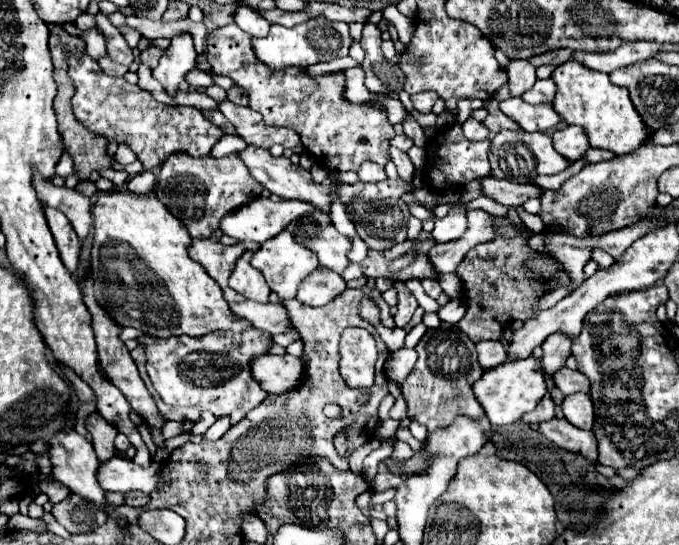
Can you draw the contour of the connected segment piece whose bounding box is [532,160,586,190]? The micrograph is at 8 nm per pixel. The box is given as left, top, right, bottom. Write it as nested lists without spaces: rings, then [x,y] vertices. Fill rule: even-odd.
[[[576,160],[572,166],[568,166],[564,172],[558,174],[550,174],[550,176],[536,176],[532,180],[532,184],[536,184],[542,190],[558,190],[562,186],[564,180],[568,180],[570,176],[574,176],[578,170],[582,170],[586,166],[586,160]]]

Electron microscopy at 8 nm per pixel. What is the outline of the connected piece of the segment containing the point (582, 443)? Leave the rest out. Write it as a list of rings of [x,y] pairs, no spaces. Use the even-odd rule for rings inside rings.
[[[552,418],[548,422],[542,422],[540,434],[544,434],[558,448],[582,454],[592,464],[596,464],[596,460],[598,460],[594,432],[592,430],[580,430],[580,428],[572,426],[566,418],[560,418],[560,420]]]

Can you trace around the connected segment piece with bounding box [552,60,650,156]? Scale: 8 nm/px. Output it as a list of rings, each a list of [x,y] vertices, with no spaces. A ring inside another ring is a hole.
[[[572,60],[558,66],[552,74],[552,80],[558,86],[558,92],[554,96],[554,110],[568,122],[582,126],[590,138],[592,148],[610,150],[616,156],[624,156],[626,152],[636,152],[636,148],[644,146],[650,138],[650,130],[644,128],[644,120],[640,120],[640,114],[636,112],[628,90],[614,86],[604,72],[590,70],[582,64],[576,64]]]

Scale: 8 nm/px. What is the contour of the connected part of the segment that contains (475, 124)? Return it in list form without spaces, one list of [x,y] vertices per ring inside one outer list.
[[[468,118],[468,120],[462,124],[462,130],[464,130],[464,136],[466,136],[468,140],[472,140],[472,142],[476,142],[476,140],[486,140],[486,136],[488,136],[488,128],[486,128],[482,122],[474,120],[474,118]]]

